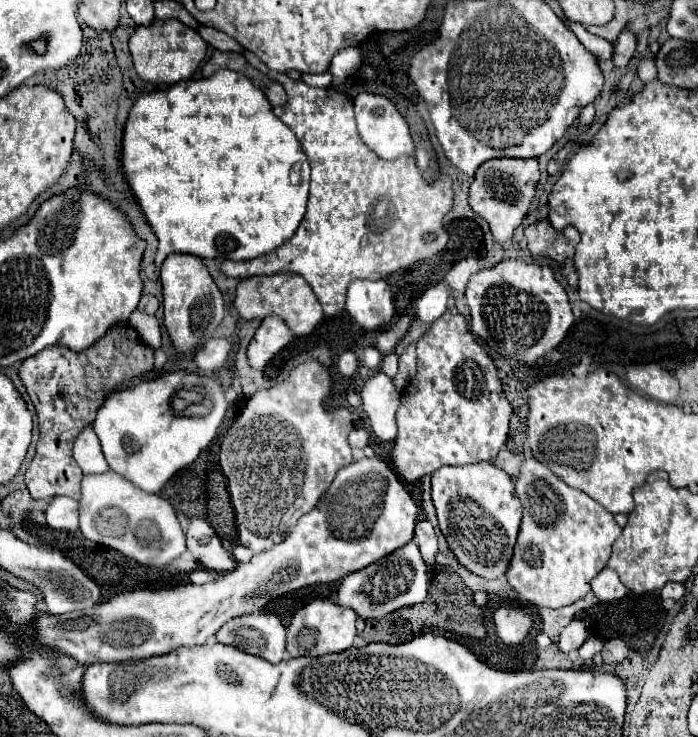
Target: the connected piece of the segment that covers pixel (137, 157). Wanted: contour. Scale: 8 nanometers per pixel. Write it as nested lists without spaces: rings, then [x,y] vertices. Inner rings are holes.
[[[217,71],[207,79],[189,79],[189,81],[179,81],[171,85],[165,91],[151,91],[143,93],[131,107],[125,129],[123,129],[123,141],[121,141],[121,169],[123,177],[127,179],[129,187],[133,189],[135,197],[139,199],[139,205],[153,227],[157,239],[159,239],[159,251],[157,251],[157,267],[163,263],[163,259],[171,253],[189,253],[195,257],[223,257],[223,259],[255,259],[259,255],[265,255],[279,245],[283,245],[299,227],[303,215],[305,215],[305,205],[307,205],[307,193],[309,193],[309,163],[307,155],[301,151],[301,145],[295,137],[295,133],[281,123],[275,115],[273,109],[267,101],[267,97],[257,89],[245,75],[237,71]]]

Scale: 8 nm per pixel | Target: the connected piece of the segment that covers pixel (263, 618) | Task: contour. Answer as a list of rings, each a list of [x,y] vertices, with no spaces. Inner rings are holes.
[[[255,611],[233,617],[215,635],[223,645],[237,647],[249,655],[279,663],[285,657],[285,627],[275,613]]]

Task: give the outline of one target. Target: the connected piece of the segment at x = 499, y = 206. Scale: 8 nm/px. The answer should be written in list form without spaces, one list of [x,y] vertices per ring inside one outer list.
[[[491,159],[477,169],[475,181],[469,187],[469,205],[475,209],[475,213],[481,213],[485,221],[489,221],[495,241],[503,243],[513,237],[515,227],[523,221],[523,217],[529,211],[529,203],[535,195],[537,181],[537,159]]]

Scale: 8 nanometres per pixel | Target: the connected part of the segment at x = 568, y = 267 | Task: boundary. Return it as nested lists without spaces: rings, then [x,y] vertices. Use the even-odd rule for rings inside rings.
[[[537,221],[525,229],[525,237],[533,257],[551,257],[561,265],[565,263],[565,277],[571,279],[575,273],[575,249],[579,245],[577,229],[555,231],[549,221]]]

